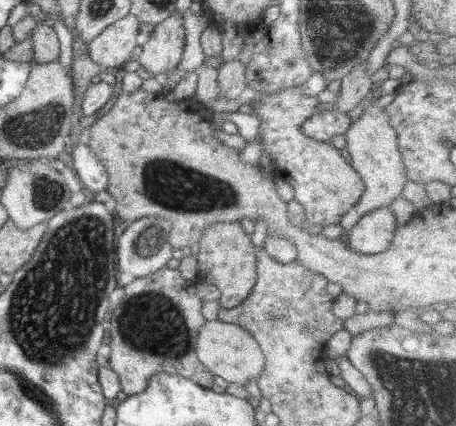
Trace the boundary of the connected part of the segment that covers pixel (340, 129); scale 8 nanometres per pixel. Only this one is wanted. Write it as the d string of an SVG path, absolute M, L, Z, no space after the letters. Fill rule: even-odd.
M333 107L330 111L314 113L301 126L302 132L317 141L331 142L336 135L343 135L351 125L350 117Z

